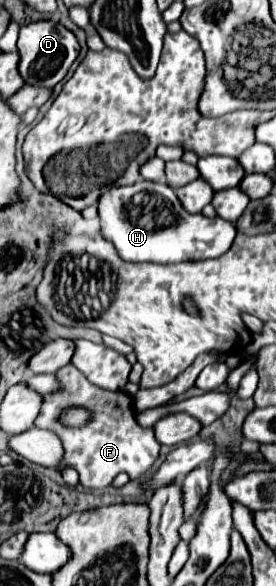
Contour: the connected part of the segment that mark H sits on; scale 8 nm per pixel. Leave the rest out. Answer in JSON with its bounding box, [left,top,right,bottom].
[98,180,236,264]

